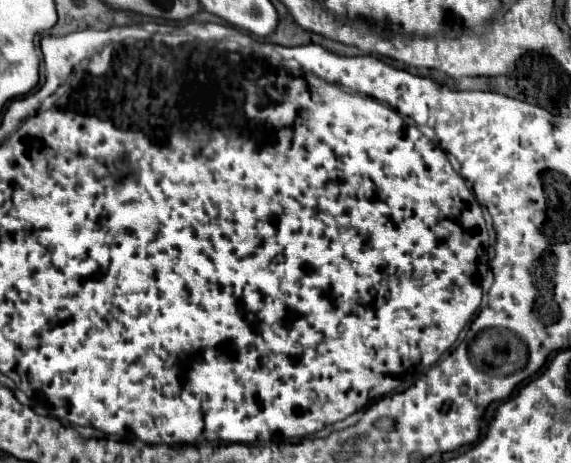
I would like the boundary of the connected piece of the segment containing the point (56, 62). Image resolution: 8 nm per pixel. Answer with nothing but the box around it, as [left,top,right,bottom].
[41,30,105,102]

